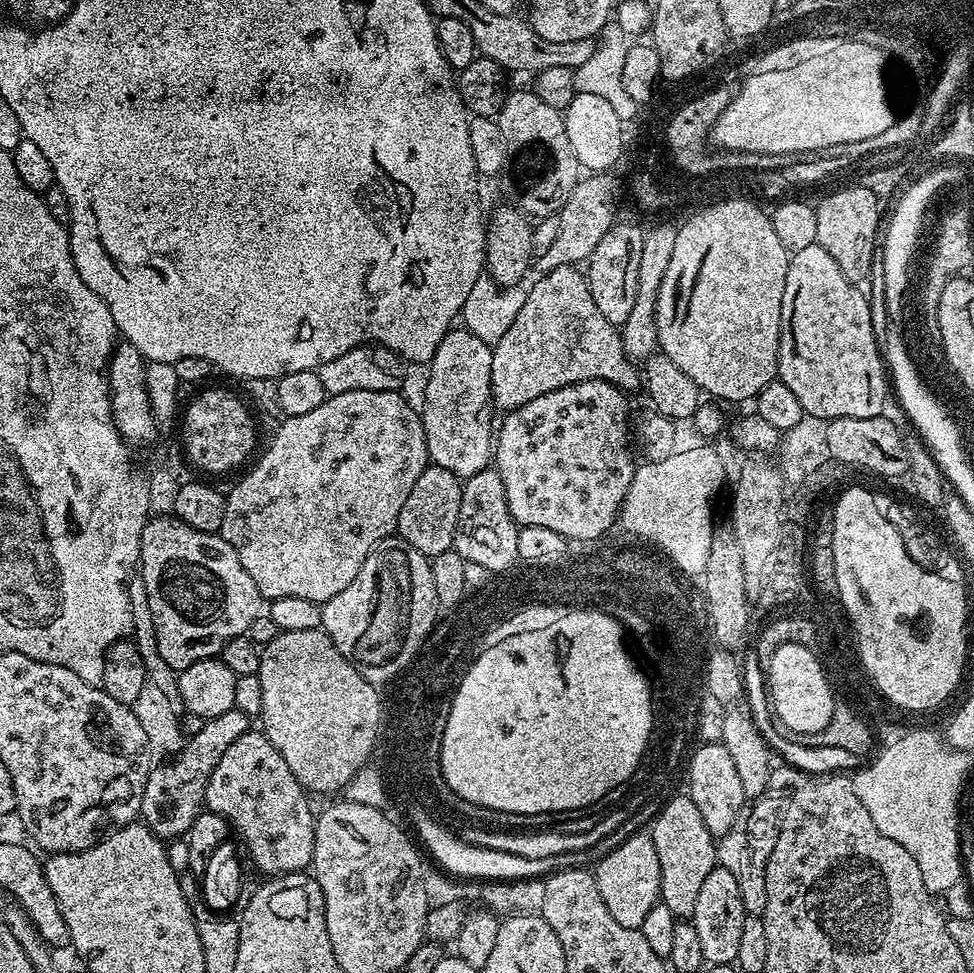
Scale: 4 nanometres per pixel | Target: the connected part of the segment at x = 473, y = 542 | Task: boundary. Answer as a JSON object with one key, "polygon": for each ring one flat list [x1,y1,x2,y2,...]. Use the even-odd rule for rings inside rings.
{"polygon":[[495,467,483,468,478,474,467,477,462,484,462,506,458,506,458,526,454,530,452,548,466,563,477,563,487,570,504,574,512,563,520,560,518,554,518,534,520,528,510,514,510,506,506,506,506,486,502,486,502,478]]}

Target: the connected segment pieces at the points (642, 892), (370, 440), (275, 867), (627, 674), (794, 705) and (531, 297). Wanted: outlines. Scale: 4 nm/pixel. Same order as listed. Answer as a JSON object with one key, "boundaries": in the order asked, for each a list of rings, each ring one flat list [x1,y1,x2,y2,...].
{"boundaries":[[[637,834,632,836,618,850,606,854,594,868,598,894,602,894,602,902,606,902,606,910,614,917,618,926,639,928,646,914,660,903,660,883,662,874,658,866,658,850,654,850,651,835]],[[350,390,346,394,329,396,322,402,322,406,309,410,306,414,281,419,282,422,277,426,268,449,261,454,260,461,232,489,227,489,226,514,222,517,218,534,223,540,230,542,230,546,234,546,238,562,242,562,246,574,254,578,254,586,258,586,265,601,307,598,308,601,323,606,330,598,334,598,334,594,342,594,342,590,346,590,346,586,354,582,354,577,358,575,358,570,362,570,362,562,366,562,366,554,370,554,372,547,396,532,398,514,402,514,402,506,406,498,410,498,410,490,414,490,418,474,422,474,422,470,430,464,421,413,417,409,415,412,398,393,396,390]],[[250,730,242,734,218,758,218,766,208,779,204,791,204,804,207,811,226,818,236,833,244,842,248,850,248,859,252,861,255,871,265,877,285,876,288,872,304,872,312,863,314,854,314,830,316,821,314,811,308,805,309,793,294,778,294,770,286,766,286,758,278,750,274,750,274,742,264,736,263,731]],[[566,613,551,619,545,632,532,632,532,636,516,636,516,640,508,640,508,644,500,644,500,648,492,648,476,668,472,668,472,676,464,680,464,688,460,688,460,700,456,700,456,708,452,708,452,720,448,724,448,736,442,736,440,752,440,769,454,794,461,796,466,802,474,802,480,808,489,808,499,812,575,812,588,810,604,795,613,791,612,780,627,785,625,774,631,771,634,757,640,755,642,741,646,738,649,712,645,692,639,676,633,671,632,664,624,659,622,646,618,643,618,633,613,620,604,620,598,614]],[[783,644,774,650,766,665,767,695,773,713,786,722,791,729,814,735,830,724,832,713,837,711,837,697,831,690,829,674,820,665,820,657,804,644]],[[569,266,550,270,539,278,541,280,532,289,527,289,522,310,518,310,514,322,510,322,510,330,506,330,506,334,502,334,502,338,491,345,490,386,493,405,499,411,501,408,501,413,507,414,533,398,550,394,550,390,587,380,605,380,628,394,632,394,635,388,639,389,642,384,641,369,626,354,617,325,608,322,598,310,587,275,579,267]]]}

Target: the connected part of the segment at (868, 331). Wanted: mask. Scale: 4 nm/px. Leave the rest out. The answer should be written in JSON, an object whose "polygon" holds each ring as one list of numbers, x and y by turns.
{"polygon":[[814,243,806,246,806,250,791,253,786,270,786,290,782,294,780,353,776,370,779,380,786,382,798,402,802,402,804,413,825,421,883,416,886,412,884,403,890,399,889,373,870,322,870,300,860,291,842,270,838,270,838,262,834,262,820,244]]}

